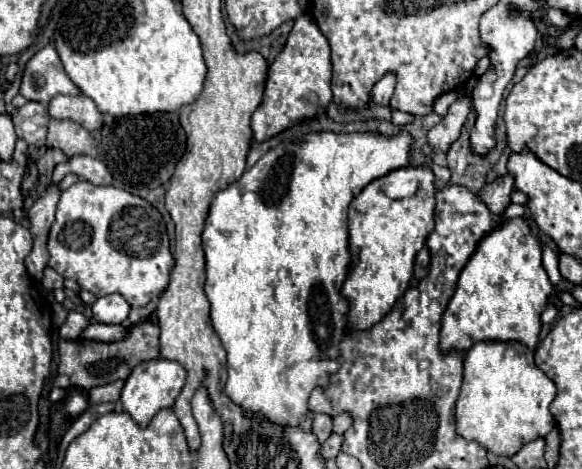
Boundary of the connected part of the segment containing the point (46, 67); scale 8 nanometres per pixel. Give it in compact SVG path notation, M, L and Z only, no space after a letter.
M47 44L27 62L19 92L27 100L49 104L49 100L57 94L79 94L79 88L65 74L55 48Z

